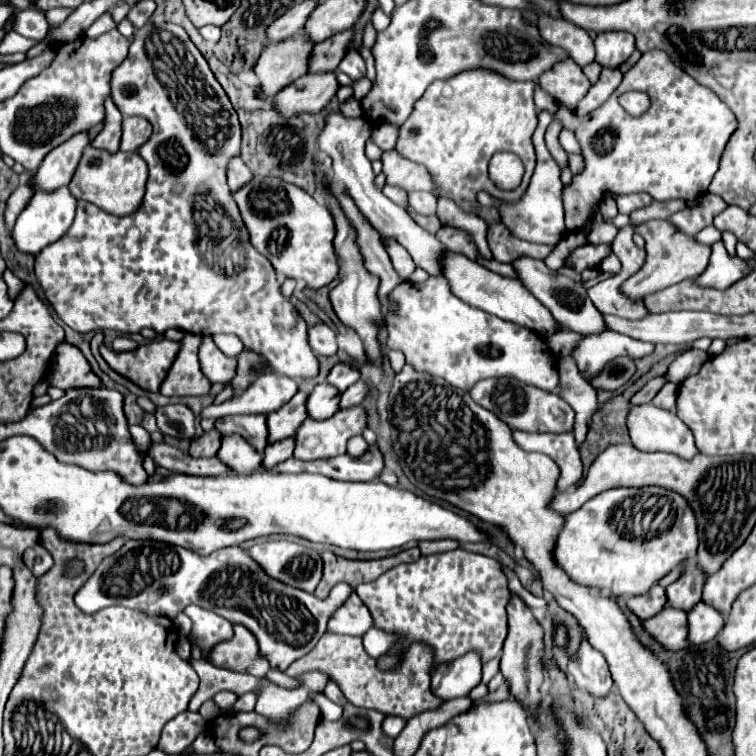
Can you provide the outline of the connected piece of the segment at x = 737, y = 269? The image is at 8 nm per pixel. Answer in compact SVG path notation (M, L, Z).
M722 240L714 243L709 264L702 276L698 276L700 286L710 286L716 290L726 290L734 282L746 278L751 271L751 267L744 259L731 257Z

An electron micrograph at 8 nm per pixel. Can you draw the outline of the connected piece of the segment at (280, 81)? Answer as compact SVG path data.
M302 36L286 38L284 42L272 42L264 48L254 72L262 82L260 98L268 98L292 84L296 78L308 72L308 58L312 56L312 40Z

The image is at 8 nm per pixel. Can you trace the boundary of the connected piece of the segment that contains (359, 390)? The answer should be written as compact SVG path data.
M362 380L352 384L344 394L342 394L342 400L340 400L340 408L346 408L346 406L356 406L356 404L362 404L364 398L368 396L370 388L368 384L364 384Z

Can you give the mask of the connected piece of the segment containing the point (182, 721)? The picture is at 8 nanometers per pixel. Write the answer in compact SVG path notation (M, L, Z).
M184 712L178 714L174 720L170 720L160 736L158 750L164 754L182 754L192 746L196 736L204 730L206 720L198 712Z

